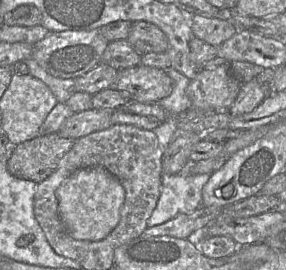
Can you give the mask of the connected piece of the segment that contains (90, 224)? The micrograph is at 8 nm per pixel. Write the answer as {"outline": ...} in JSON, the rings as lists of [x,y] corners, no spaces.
{"outline":[[[93,166],[72,173],[56,190],[56,198],[58,214],[68,234],[77,240],[99,241],[117,226],[125,190],[107,169]]]}

